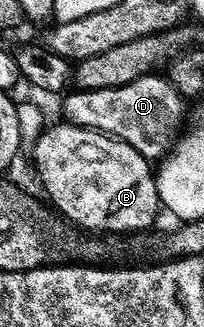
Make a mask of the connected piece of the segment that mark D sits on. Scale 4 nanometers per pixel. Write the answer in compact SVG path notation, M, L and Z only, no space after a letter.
M150 72L136 78L131 83L121 84L119 87L101 88L100 90L72 89L62 95L62 117L74 126L84 126L87 130L100 130L102 134L112 134L125 144L137 148L148 161L162 159L174 145L180 126L185 116L186 99L168 79L161 74Z

